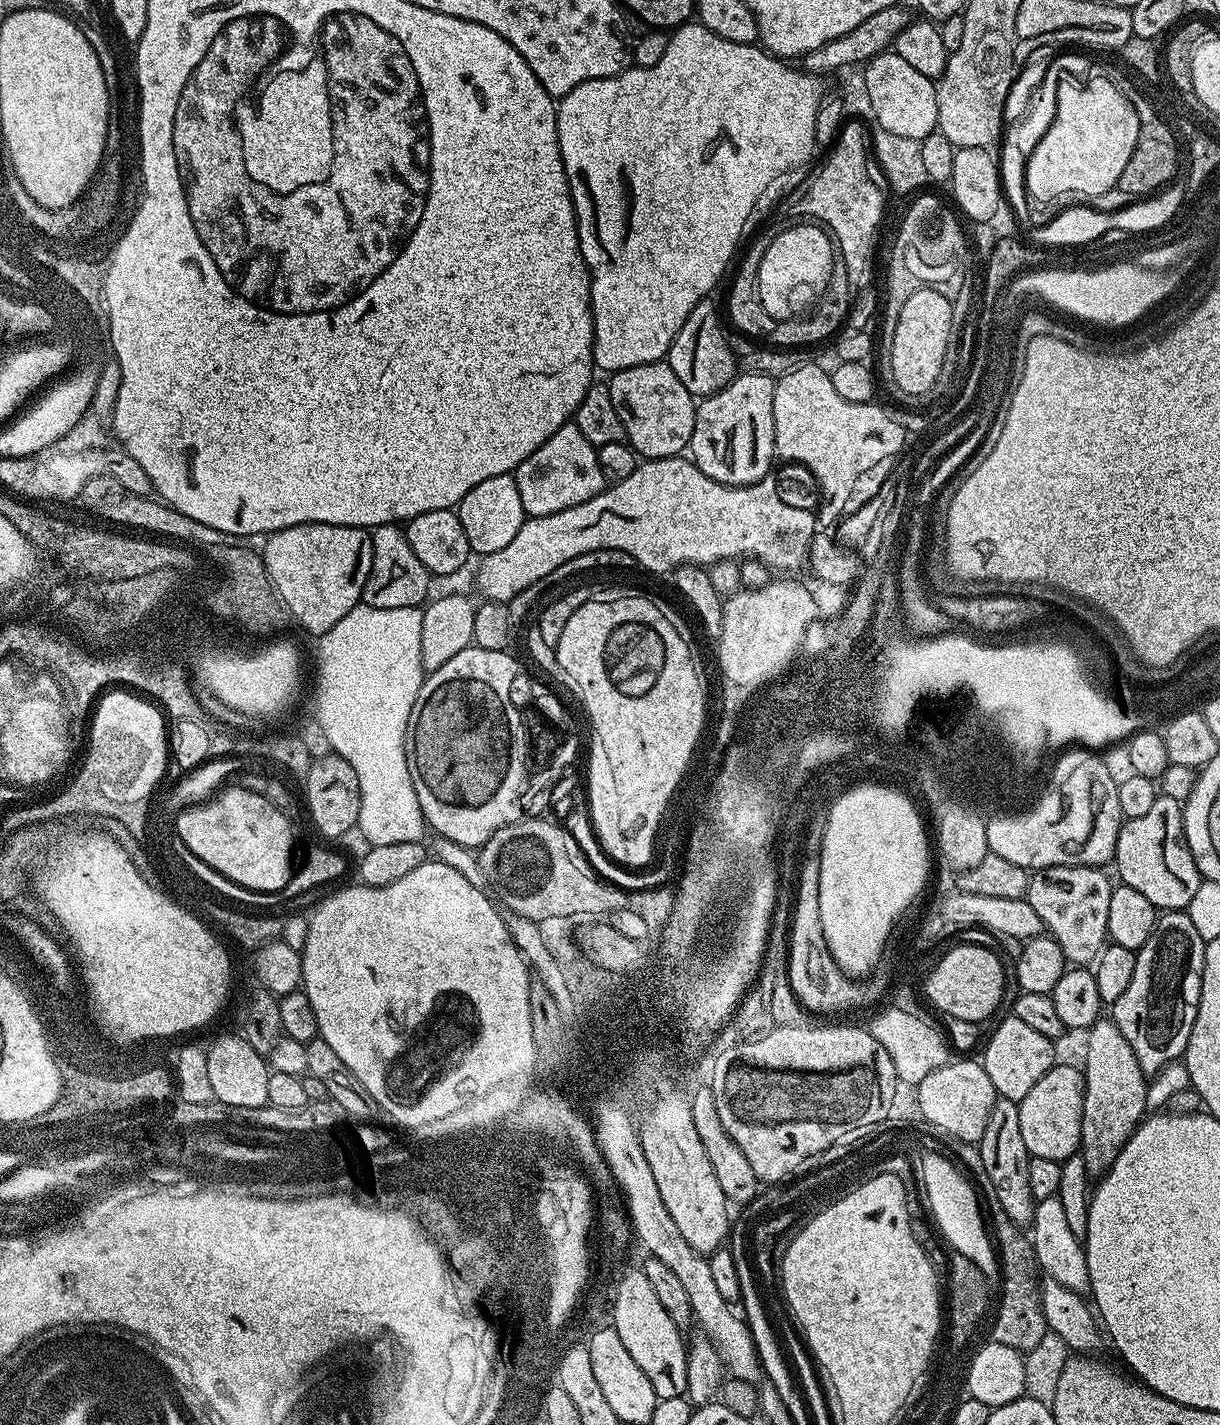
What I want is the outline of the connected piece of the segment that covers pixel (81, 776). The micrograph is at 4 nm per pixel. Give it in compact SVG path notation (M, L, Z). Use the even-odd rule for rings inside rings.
M122 688L105 691L93 707L85 750L80 770L63 792L72 792L76 784L84 784L92 792L104 792L120 808L120 816L136 816L140 808L151 811L152 776L160 770L157 760L168 752L168 722L153 701Z

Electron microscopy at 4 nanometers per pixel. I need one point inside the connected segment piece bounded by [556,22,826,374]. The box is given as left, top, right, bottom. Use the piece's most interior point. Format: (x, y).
(665, 163)

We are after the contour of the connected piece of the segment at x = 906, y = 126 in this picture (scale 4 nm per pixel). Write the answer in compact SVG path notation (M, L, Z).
M895 50L879 52L863 65L867 93L873 107L872 120L884 130L903 138L924 141L938 128L938 98L933 77L914 70Z

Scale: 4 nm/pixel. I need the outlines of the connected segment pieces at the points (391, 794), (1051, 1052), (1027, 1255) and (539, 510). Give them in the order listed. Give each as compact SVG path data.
M361 603L359 606L350 610L350 614L346 614L346 618L342 618L342 622L338 622L338 626L334 626L326 635L319 637L320 653L316 656L316 704L314 704L315 721L319 724L319 735L324 735L328 739L328 744L333 753L342 758L346 758L346 762L350 762L350 766L354 766L354 774L358 774L358 790L360 791L360 822L359 826L363 833L366 834L370 842L378 846L390 846L390 842L414 842L415 840L423 841L426 833L426 821L422 814L422 806L418 806L418 794L414 794L414 782L410 782L410 766L406 762L406 726L410 722L410 710L414 710L414 698L418 698L418 690L424 684L425 671L422 666L422 611L420 608L403 608L402 610L382 610L381 608L371 608Z
M1011 1014L992 1032L992 1037L987 1037L983 1045L982 1063L986 1074L990 1074L990 1082L994 1082L997 1097L1019 1102L1034 1090L1038 1078L1046 1074L1057 1063L1058 1057L1053 1041L1047 1040L1038 1030L1018 1022L1018 1018Z
M1007 1218L1001 1221L996 1232L994 1230L994 1240L998 1245L999 1275L1004 1280L1004 1289L1000 1292L1000 1313L996 1316L991 1339L1002 1346L1010 1346L1015 1352L1027 1354L1049 1332L1046 1314L1042 1314L1042 1273L1036 1262L1031 1239L1025 1233L1024 1236L1020 1233L1023 1232L1021 1225Z
M574 422L566 423L558 430L554 430L554 434L550 434L550 438L546 438L546 442L542 442L542 446L538 446L538 450L534 450L534 454L530 454L530 458L526 458L516 467L514 475L518 495L522 498L524 515L528 518L558 514L558 510L570 510L570 506L590 502L590 498L597 496L606 487L602 466L598 466L596 448L590 442L586 442L582 430L578 430L578 426Z

